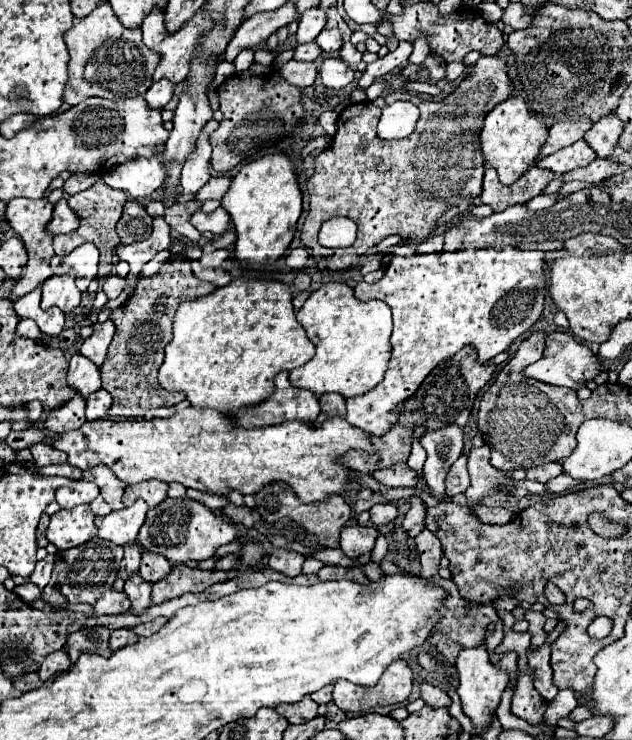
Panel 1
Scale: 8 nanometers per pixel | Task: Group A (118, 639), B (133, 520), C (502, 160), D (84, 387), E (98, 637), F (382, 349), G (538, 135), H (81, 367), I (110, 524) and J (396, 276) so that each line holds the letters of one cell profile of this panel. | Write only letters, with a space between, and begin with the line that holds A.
A
B I
C G
D H
E
F
J

